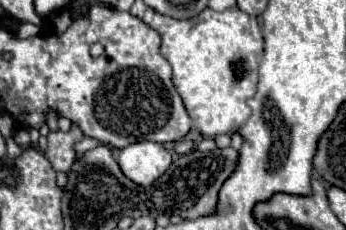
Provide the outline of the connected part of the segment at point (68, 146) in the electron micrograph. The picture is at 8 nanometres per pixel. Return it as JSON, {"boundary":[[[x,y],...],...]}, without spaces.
{"boundary":[[[72,124],[72,128],[68,132],[60,132],[60,130],[52,132],[50,130],[48,148],[46,148],[44,154],[46,154],[46,158],[50,160],[50,164],[52,164],[52,168],[56,172],[64,172],[64,174],[70,172],[72,164],[78,158],[78,152],[74,150],[74,146],[82,138],[84,138],[84,134],[82,134],[82,130],[76,124]]]}

